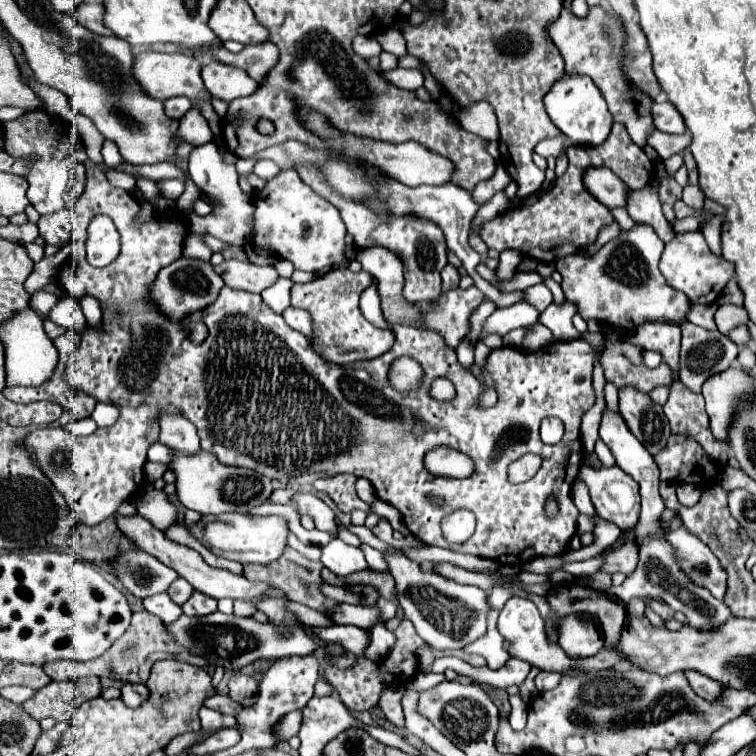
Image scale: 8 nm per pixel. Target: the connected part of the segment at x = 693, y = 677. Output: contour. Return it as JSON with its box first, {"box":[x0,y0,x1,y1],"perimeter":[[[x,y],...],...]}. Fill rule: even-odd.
{"box":[684,670,724,700],"perimeter":[[[688,670],[684,672],[684,676],[688,678],[690,686],[694,688],[694,692],[698,696],[704,696],[706,700],[716,700],[716,696],[720,696],[720,692],[724,690],[722,684],[716,684],[716,680],[700,674],[700,672],[694,672],[694,670]]]}

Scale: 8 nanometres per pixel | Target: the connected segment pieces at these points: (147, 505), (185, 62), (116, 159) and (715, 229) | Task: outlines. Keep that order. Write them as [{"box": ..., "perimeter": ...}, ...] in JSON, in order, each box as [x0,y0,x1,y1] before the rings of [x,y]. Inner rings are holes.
[{"box":[136,484,178,530],"perimeter":[[[146,484],[146,490],[142,490],[136,508],[160,530],[166,530],[178,522],[178,508],[168,500],[168,494],[150,484]]]},{"box":[132,50,212,102],"perimeter":[[[144,50],[134,56],[134,66],[132,66],[132,76],[142,88],[144,94],[156,100],[168,100],[174,96],[188,96],[192,102],[200,100],[212,100],[204,88],[204,82],[200,78],[200,62],[194,56],[186,54],[166,54],[166,52],[156,52],[156,50]]]},{"box":[101,140,126,168],"perimeter":[[[104,140],[101,154],[104,156],[104,162],[106,162],[106,166],[108,166],[108,168],[122,168],[122,166],[126,164],[126,162],[124,162],[124,158],[120,156],[120,152],[118,152],[116,144],[114,144],[114,142],[110,142],[110,140]]]},{"box":[702,216,720,256],"perimeter":[[[708,216],[708,222],[702,228],[702,232],[704,232],[704,238],[708,242],[710,252],[720,256],[720,216]]]}]

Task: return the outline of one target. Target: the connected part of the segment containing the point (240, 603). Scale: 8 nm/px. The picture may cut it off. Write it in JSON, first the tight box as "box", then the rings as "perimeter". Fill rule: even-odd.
{"box":[234,600,256,616],"perimeter":[[[234,600],[236,616],[254,616],[256,611],[256,600]]]}

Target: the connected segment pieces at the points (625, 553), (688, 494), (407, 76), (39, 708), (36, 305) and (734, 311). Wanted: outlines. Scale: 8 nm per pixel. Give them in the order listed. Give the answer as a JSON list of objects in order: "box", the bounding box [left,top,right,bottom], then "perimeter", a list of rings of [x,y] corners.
[{"box":[600,542,638,576],"perimeter":[[[628,542],[616,550],[608,550],[602,554],[604,562],[600,566],[602,572],[606,574],[616,574],[616,572],[622,572],[626,576],[630,576],[634,570],[636,570],[636,564],[638,564],[638,548],[634,546],[634,542]]]},{"box":[676,483,702,506],"perimeter":[[[678,483],[676,494],[682,506],[694,506],[700,500],[702,490],[699,486],[691,483]]]},{"box":[384,68,424,90],"perimeter":[[[394,68],[394,70],[388,70],[384,72],[384,78],[398,86],[398,88],[404,88],[404,90],[416,90],[424,84],[424,76],[420,72],[420,68]]]},{"box":[22,676,102,722],"perimeter":[[[98,676],[50,682],[40,688],[32,698],[28,698],[22,708],[34,718],[54,718],[56,722],[66,722],[72,718],[72,712],[80,708],[82,702],[100,696],[102,684]]]},{"box":[32,292,58,314],"perimeter":[[[36,292],[32,296],[32,308],[40,314],[48,314],[56,302],[58,302],[56,296],[50,294],[50,292]]]},{"box":[716,304,748,334],"perimeter":[[[724,304],[716,310],[716,326],[720,332],[728,334],[732,328],[746,324],[748,322],[748,314],[744,312],[742,306],[734,306],[734,304]]]}]

